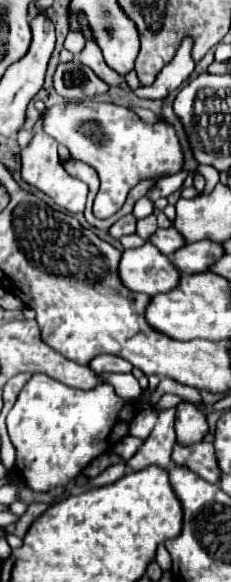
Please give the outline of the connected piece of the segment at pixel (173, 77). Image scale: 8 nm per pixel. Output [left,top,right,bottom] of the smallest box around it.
[135,39,195,99]

